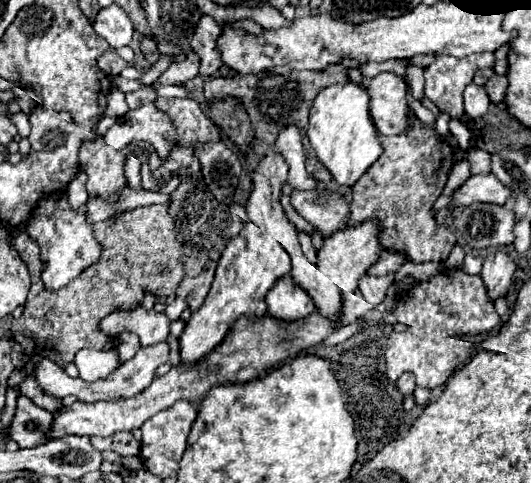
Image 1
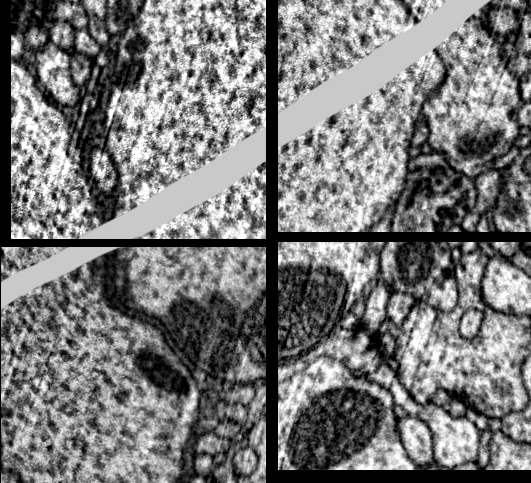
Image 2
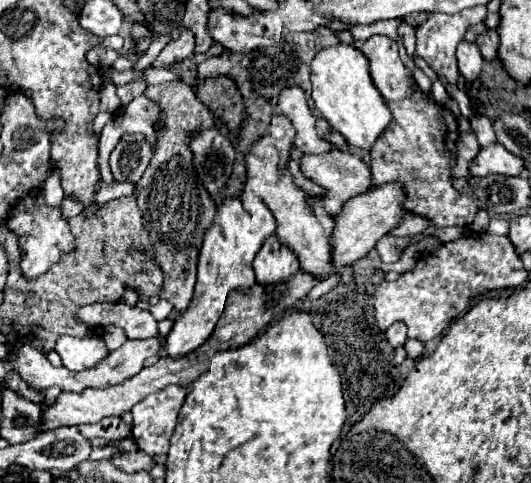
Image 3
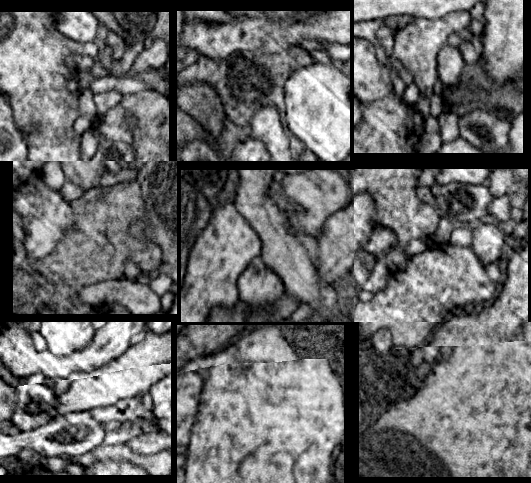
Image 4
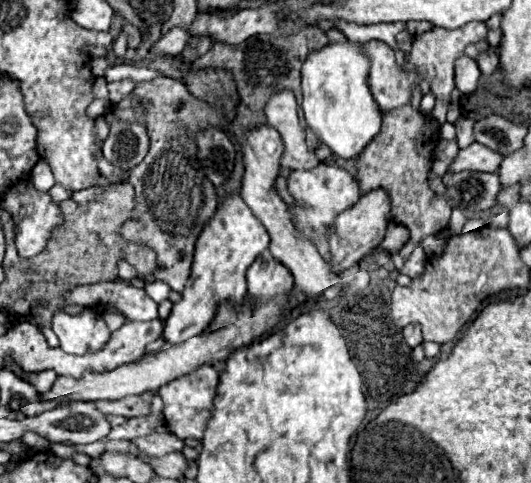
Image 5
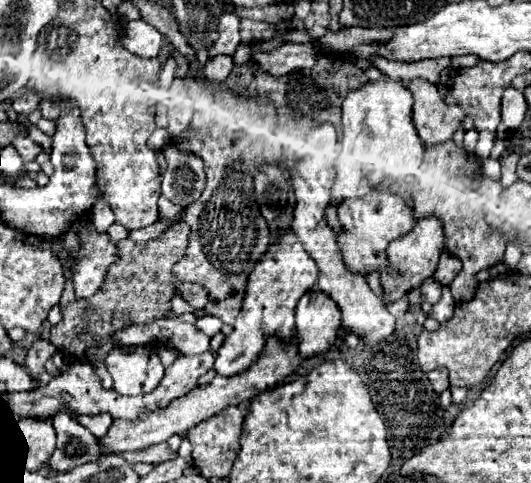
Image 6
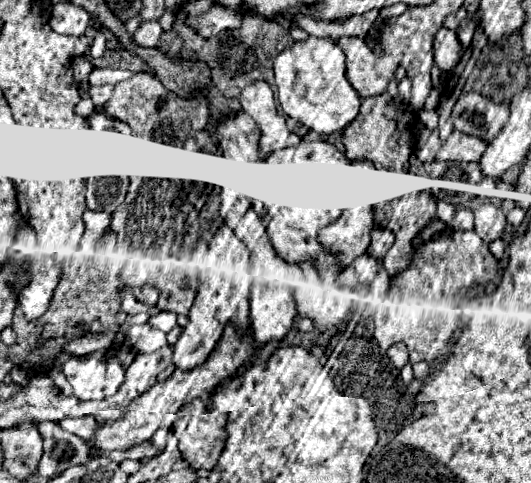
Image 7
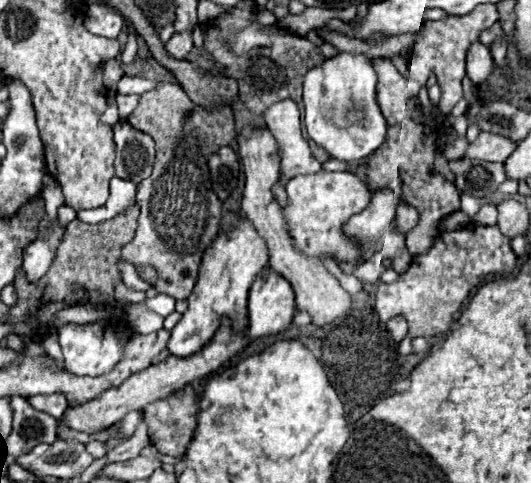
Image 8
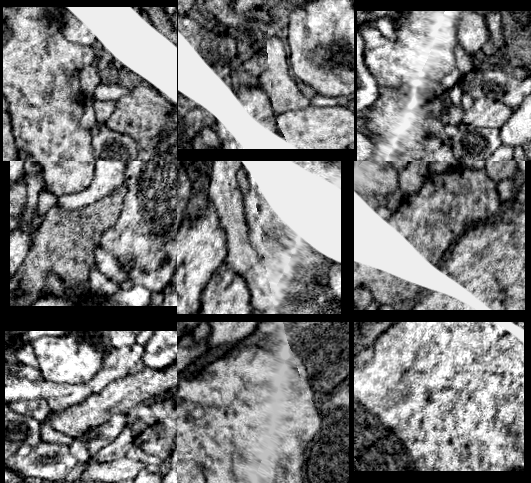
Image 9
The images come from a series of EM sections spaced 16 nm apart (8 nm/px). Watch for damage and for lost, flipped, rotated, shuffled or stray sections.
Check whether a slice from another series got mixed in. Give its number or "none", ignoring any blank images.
2

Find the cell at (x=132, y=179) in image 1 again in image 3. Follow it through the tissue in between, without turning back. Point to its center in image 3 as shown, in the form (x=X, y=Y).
(x=138, y=117)

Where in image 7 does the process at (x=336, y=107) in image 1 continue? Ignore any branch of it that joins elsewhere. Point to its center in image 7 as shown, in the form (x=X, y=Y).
(x=314, y=91)

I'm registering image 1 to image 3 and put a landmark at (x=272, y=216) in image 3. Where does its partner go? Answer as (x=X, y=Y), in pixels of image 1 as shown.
(x=288, y=258)

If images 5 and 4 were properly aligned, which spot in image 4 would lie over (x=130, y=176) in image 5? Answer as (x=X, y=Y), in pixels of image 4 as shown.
(x=137, y=175)

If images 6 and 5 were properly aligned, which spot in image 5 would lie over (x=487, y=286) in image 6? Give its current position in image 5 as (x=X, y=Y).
(x=458, y=241)

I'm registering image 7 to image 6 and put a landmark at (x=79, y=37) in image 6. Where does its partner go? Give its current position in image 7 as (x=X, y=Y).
(x=5, y=24)

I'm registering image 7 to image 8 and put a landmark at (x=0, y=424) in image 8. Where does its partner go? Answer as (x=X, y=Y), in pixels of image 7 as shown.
(x=31, y=449)

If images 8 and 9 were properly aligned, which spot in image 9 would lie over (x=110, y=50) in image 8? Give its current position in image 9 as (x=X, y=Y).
(x=84, y=58)

